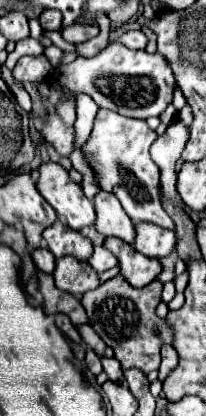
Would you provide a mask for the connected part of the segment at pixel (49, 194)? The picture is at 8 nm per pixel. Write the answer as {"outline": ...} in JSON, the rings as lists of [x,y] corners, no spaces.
{"outline":[[[52,161],[42,163],[38,167],[36,189],[68,227],[80,231],[82,227],[94,225],[94,203],[84,197],[82,187],[70,179],[62,165]]]}

